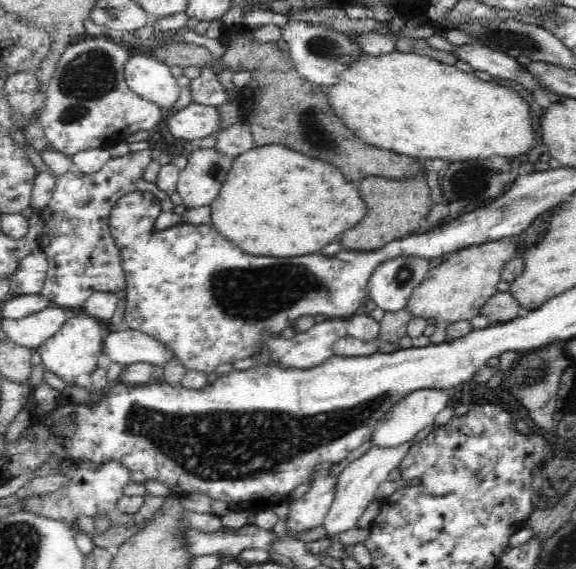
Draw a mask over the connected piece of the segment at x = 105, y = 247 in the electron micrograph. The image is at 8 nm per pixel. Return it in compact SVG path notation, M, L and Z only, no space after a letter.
M148 147L144 150L126 153L119 158L110 158L104 167L91 174L84 174L74 169L68 170L64 175L58 176L53 195L46 207L37 210L39 218L42 220L42 237L48 239L47 244L40 244L39 247L44 256L48 260L47 277L42 289L41 295L48 298L50 302L55 303L60 308L83 308L86 301L97 292L116 292L127 286L126 273L123 271L123 263L119 254L119 247L115 242L115 237L109 229L109 217L112 208L123 195L130 192L150 192L154 199L160 202L160 213L154 221L152 230L160 231L182 222L179 214L172 213L174 204L170 202L170 198L166 192L160 190L155 183L146 182L142 179L145 167L152 161L152 152L154 147Z

